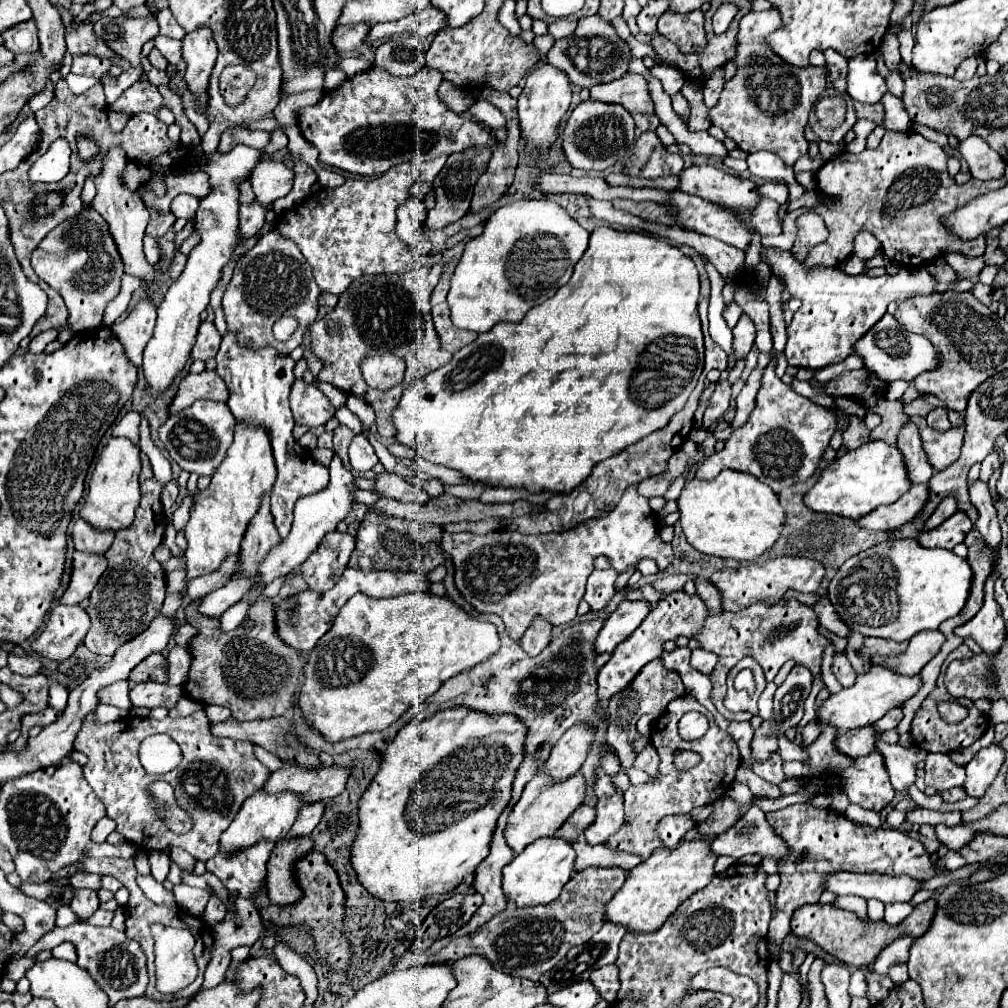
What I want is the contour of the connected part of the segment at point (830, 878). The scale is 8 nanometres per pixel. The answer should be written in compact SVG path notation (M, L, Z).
M832 872L826 874L824 888L828 892L840 894L858 894L862 898L878 898L884 904L908 902L920 882L908 876L884 876L884 874L856 874L856 872Z

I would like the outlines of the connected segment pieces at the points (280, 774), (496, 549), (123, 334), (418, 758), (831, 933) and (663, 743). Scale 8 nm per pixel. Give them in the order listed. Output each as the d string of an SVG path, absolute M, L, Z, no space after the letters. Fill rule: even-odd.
M284 762L282 768L270 774L264 788L270 794L292 790L304 792L304 802L330 800L340 794L346 786L350 770L344 766L318 766L316 770L300 770L300 766L288 766Z
M628 486L624 490L620 502L610 512L610 516L604 516L600 520L582 522L576 526L576 530L564 530L564 534L534 534L526 536L516 530L494 530L484 536L472 534L472 532L460 532L460 534L444 534L442 538L442 550L452 556L454 570L456 570L456 588L462 592L462 596L478 610L478 612L494 612L502 616L504 626L512 640L520 640L528 624L534 616L544 616L552 626L568 624L576 618L578 602L584 596L586 578L594 570L594 560L590 554L604 554L612 560L612 568L618 572L624 572L628 564L636 564L642 558L654 558L658 568L664 570L672 562L672 548L670 544L664 544L658 536L658 520L652 512L648 498L642 494L636 494L636 486Z
M142 294L134 306L130 306L130 314L120 324L112 326L114 336L122 342L128 360L136 366L142 364L142 350L150 342L156 322L156 308L148 294Z
M456 706L436 712L430 718L424 720L410 720L396 738L388 744L382 764L374 780L370 782L368 790L360 798L360 828L356 842L352 844L352 866L358 874L358 880L362 886L380 900L404 900L404 902L418 902L432 894L446 894L454 890L468 874L474 874L478 864L488 856L488 846L492 842L492 830L496 830L496 822L500 814L504 812L504 806L508 806L508 798L512 792L512 782L516 776L516 770L520 768L524 760L524 734L528 734L528 728L520 718L512 718L510 714L480 714L478 710L468 710L468 706Z
M934 898L914 906L912 914L894 926L886 924L884 920L882 922L874 922L870 918L862 920L854 912L846 912L846 910L834 908L830 904L806 904L794 912L790 928L798 936L806 936L806 938L814 940L826 952L830 952L836 960L840 960L848 966L872 966L876 962L878 954L888 944L892 944L896 938L902 938L902 936L920 938L920 936L924 936L924 932L928 932L930 924L934 920L934 914L936 914L936 900Z
M684 694L684 696L676 698L672 704L668 704L666 712L658 718L658 722L654 726L650 742L654 744L654 748L658 750L658 756L660 756L660 772L656 776L656 782L650 782L644 786L630 786L624 792L626 822L624 822L622 830L618 834L614 834L612 840L608 840L610 848L622 850L622 852L634 852L634 854L640 854L642 858L648 858L648 854L652 854L656 848L664 846L662 840L654 832L660 818L664 818L668 814L688 814L696 806L712 804L716 798L720 798L728 792L728 786L732 786L732 780L734 780L734 772L740 766L740 753L735 740L714 724L712 714L700 702L696 702L696 698L692 698L690 694ZM688 710L698 710L710 720L710 730L700 740L694 740L694 742L686 742L678 736L678 720ZM676 750L694 750L702 756L702 760L698 766L694 766L686 772L676 770L672 764L672 756Z

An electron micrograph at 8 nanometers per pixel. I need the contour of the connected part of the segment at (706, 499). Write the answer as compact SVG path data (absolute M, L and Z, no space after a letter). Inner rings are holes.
M722 470L714 480L692 480L678 498L680 522L686 540L700 552L734 558L758 560L768 552L784 530L784 508L768 484L758 482L752 474Z

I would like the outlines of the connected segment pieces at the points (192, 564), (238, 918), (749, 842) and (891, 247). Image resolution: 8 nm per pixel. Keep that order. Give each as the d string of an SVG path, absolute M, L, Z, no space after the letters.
M238 422L234 442L228 448L226 460L218 466L210 486L194 494L190 520L184 526L188 540L185 587L194 578L212 574L224 564L224 558L240 552L240 542L246 534L248 522L260 508L260 498L266 492L272 492L274 482L276 482L276 466L268 434L262 428L258 430L254 426Z
M236 898L234 906L226 912L226 918L212 926L214 956L206 968L202 988L220 984L230 968L230 950L240 944L254 944L264 934L264 924L258 910L246 898Z
M752 806L732 828L712 842L712 852L716 856L732 856L736 860L746 854L758 854L780 862L788 856L788 844L772 830L766 814L758 806Z
M886 130L878 148L864 150L860 154L840 152L834 158L830 158L818 170L816 182L818 182L818 188L822 194L832 196L834 206L832 208L828 208L828 206L814 208L814 212L818 212L824 218L824 224L826 224L830 236L826 242L822 242L810 250L804 264L806 266L838 266L838 264L842 264L852 254L852 240L854 240L856 232L860 232L860 230L872 232L882 242L884 254L892 262L902 264L902 266L920 266L920 264L924 264L924 260L932 260L932 258L940 256L942 252L950 252L950 250L960 250L966 256L984 254L986 236L974 238L972 242L960 242L960 238L952 238L952 234L948 234L948 230L944 230L942 218L944 218L944 214L952 214L952 210L960 210L960 206L964 206L964 202L970 202L972 198L978 198L980 194L988 194L988 190L1004 188L1006 178L986 180L986 182L972 178L970 182L960 186L948 174L946 160L948 160L948 154L936 142L926 140L922 134L918 134L914 130L906 130L906 132Z

